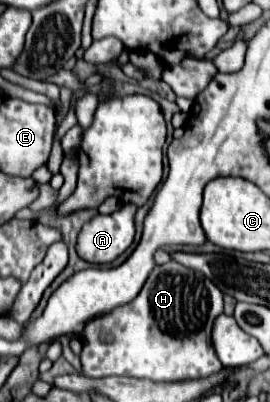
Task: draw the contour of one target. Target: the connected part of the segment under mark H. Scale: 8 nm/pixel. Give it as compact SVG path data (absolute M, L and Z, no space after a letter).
M173 260L155 266L135 300L85 326L81 350L83 374L91 378L135 376L151 382L183 382L217 374L223 364L213 350L211 330L221 312L223 292L207 276Z

